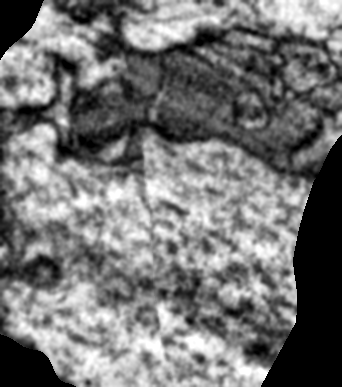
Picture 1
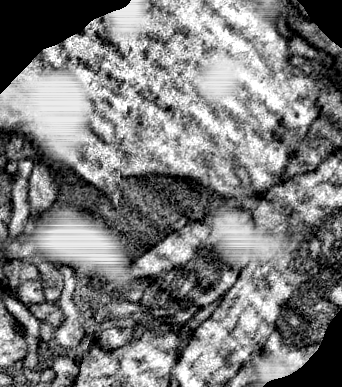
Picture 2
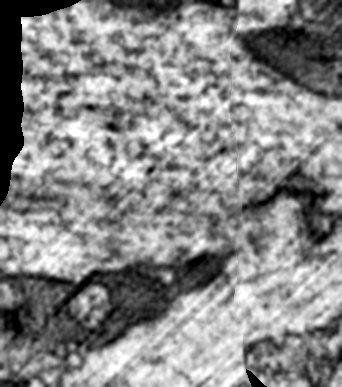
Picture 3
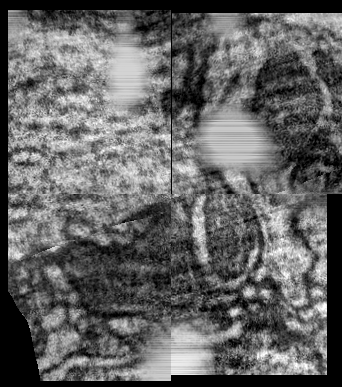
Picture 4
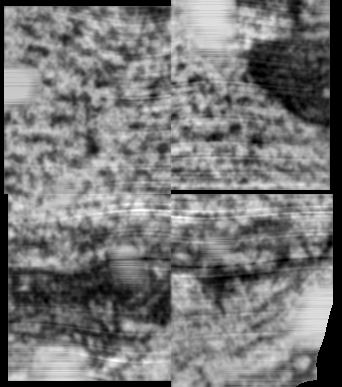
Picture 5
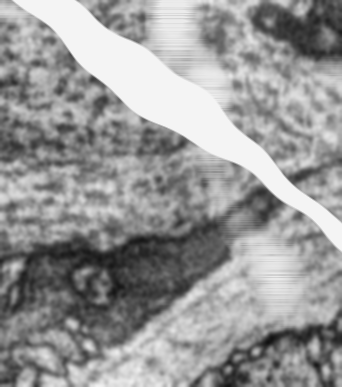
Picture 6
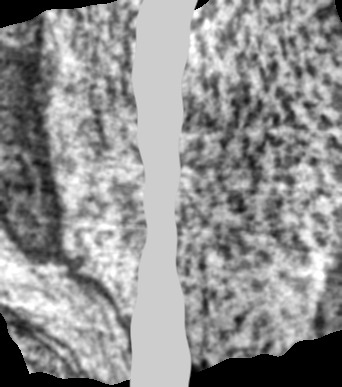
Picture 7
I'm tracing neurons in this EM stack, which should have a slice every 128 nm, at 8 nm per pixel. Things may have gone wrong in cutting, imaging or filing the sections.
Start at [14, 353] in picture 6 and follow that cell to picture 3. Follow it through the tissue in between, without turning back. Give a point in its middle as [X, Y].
[51, 377]

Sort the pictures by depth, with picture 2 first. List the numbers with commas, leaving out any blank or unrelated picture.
2, 4, 1, 6, 3, 5, 7

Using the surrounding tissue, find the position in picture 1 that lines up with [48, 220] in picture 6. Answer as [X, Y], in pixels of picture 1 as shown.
[265, 182]

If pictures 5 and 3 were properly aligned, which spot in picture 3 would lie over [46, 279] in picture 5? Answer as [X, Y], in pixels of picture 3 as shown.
[39, 294]

